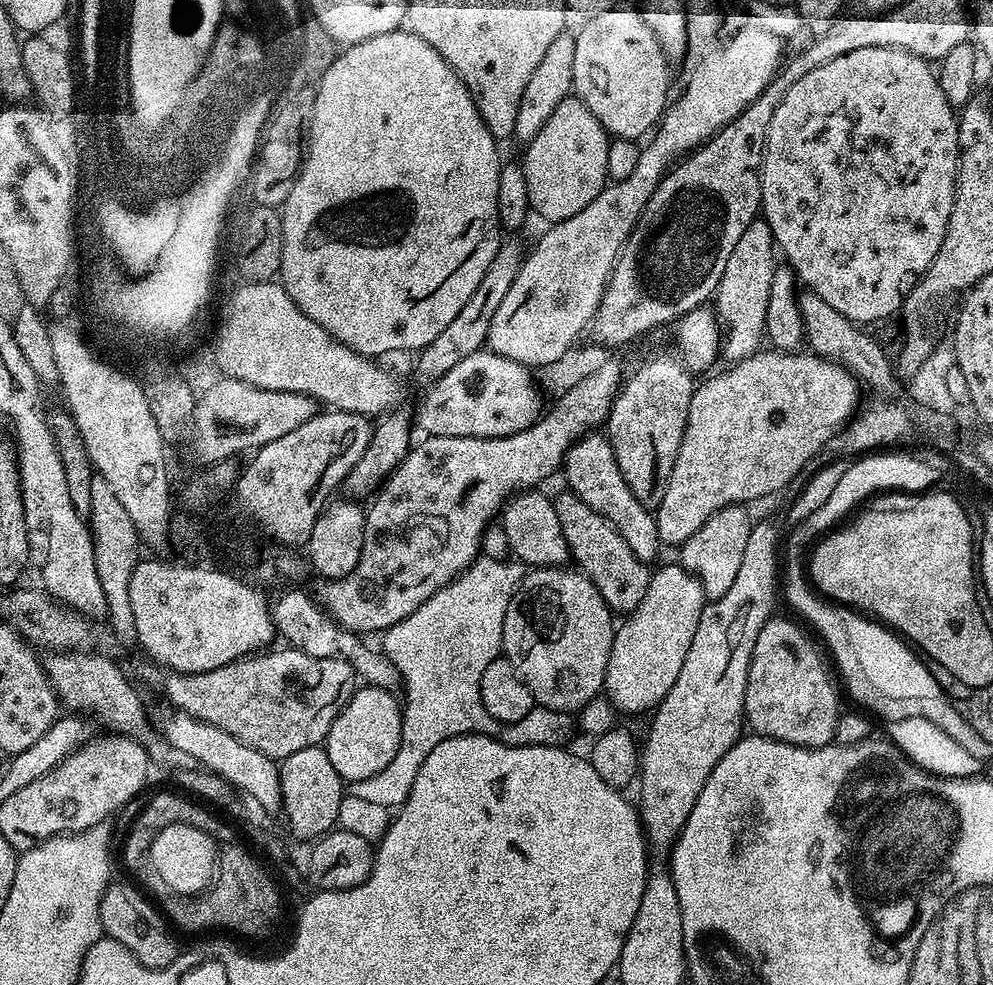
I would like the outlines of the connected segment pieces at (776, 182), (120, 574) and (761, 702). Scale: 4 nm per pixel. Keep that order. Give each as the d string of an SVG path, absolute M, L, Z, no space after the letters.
M870 46L866 50L850 50L850 54L842 54L842 58L834 58L834 62L826 62L826 66L818 66L818 70L810 70L810 74L806 74L806 78L801 78L798 82L794 82L794 86L790 86L790 90L786 90L786 98L782 98L778 110L774 112L773 120L770 121L770 130L768 131L766 146L764 147L764 164L760 168L760 210L762 219L770 226L775 247L782 253L783 259L785 256L789 260L785 261L790 265L792 271L795 272L797 281L803 287L805 284L808 287L805 289L810 290L811 295L822 298L822 302L827 302L829 306L834 306L834 310L838 310L838 314L842 314L846 319L852 321L852 323L861 326L872 326L868 324L876 324L879 320L884 320L887 316L894 315L903 306L904 300L906 304L906 301L912 295L912 291L920 283L920 279L928 272L928 267L936 261L938 250L944 245L944 239L952 223L952 208L956 205L956 181L959 175L960 122L958 112L954 105L946 98L946 94L942 94L940 78L934 71L933 65L929 61L918 58L906 50Z
M97 472L92 474L90 480L90 504L91 514L88 517L88 524L95 546L95 569L103 594L106 595L108 612L106 620L107 623L110 622L117 640L128 646L137 641L137 622L133 607L130 605L129 584L133 570L140 561L138 554L140 539L134 530L130 514L115 497L114 490L107 484L106 478Z
M779 616L768 620L759 631L747 672L744 712L749 727L759 736L803 748L833 743L842 714L836 690L823 668L817 650L792 621Z

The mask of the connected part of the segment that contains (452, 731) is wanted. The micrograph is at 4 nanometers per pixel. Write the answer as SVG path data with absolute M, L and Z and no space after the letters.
M489 556L477 557L475 563L457 576L455 580L436 591L413 614L407 615L402 622L395 623L382 634L381 651L397 667L401 683L406 690L406 698L402 706L402 738L394 761L382 770L381 774L368 779L351 781L348 794L356 796L369 803L384 806L389 810L401 807L408 800L413 788L414 779L418 776L422 763L430 756L430 752L438 743L448 737L478 735L492 737L506 746L564 746L569 742L574 732L574 720L567 712L555 712L549 708L534 706L526 718L514 723L498 722L482 703L481 680L487 666L501 657L504 643L502 642L502 627L506 610L524 584L528 566L517 560L501 561Z

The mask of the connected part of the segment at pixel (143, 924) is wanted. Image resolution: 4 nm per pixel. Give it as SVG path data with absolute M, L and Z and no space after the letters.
M109 883L107 890L102 894L100 927L103 935L126 946L126 950L130 950L130 954L138 958L138 962L144 968L165 968L173 964L176 957L181 955L182 948L172 937L173 929L169 921L161 915L158 908L156 913L155 906L144 900L143 894L134 885L116 883Z

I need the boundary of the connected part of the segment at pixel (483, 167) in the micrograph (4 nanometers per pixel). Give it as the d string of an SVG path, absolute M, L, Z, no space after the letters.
M397 30L390 34L378 34L374 38L366 38L357 44L349 44L337 55L336 60L330 66L330 70L319 73L318 80L320 85L315 85L314 91L314 114L312 115L312 125L308 131L308 143L306 145L306 155L303 164L300 165L300 174L296 177L294 186L290 190L290 194L286 198L286 202L282 205L282 219L284 221L284 245L282 246L282 262L278 273L279 283L284 285L284 289L290 294L290 298L297 304L307 316L314 318L314 322L318 322L318 326L322 326L334 337L340 344L345 344L347 348L353 348L355 352L359 352L362 356L369 358L381 358L387 352L413 352L419 353L432 342L450 324L454 321L455 316L463 306L466 305L468 299L474 294L474 290L478 290L478 282L482 282L482 278L486 274L486 270L490 266L490 262L494 262L494 254L498 254L502 243L502 229L500 227L500 219L498 218L498 182L500 181L500 165L502 157L496 149L498 144L497 137L490 134L490 130L486 126L486 122L482 122L482 114L478 114L478 106L474 106L474 98L466 90L466 86L462 82L462 78L453 70L446 58L442 58L442 54L438 54L438 50L434 50L434 46L430 46L430 42L422 42L422 38L418 38L413 32L407 30Z

